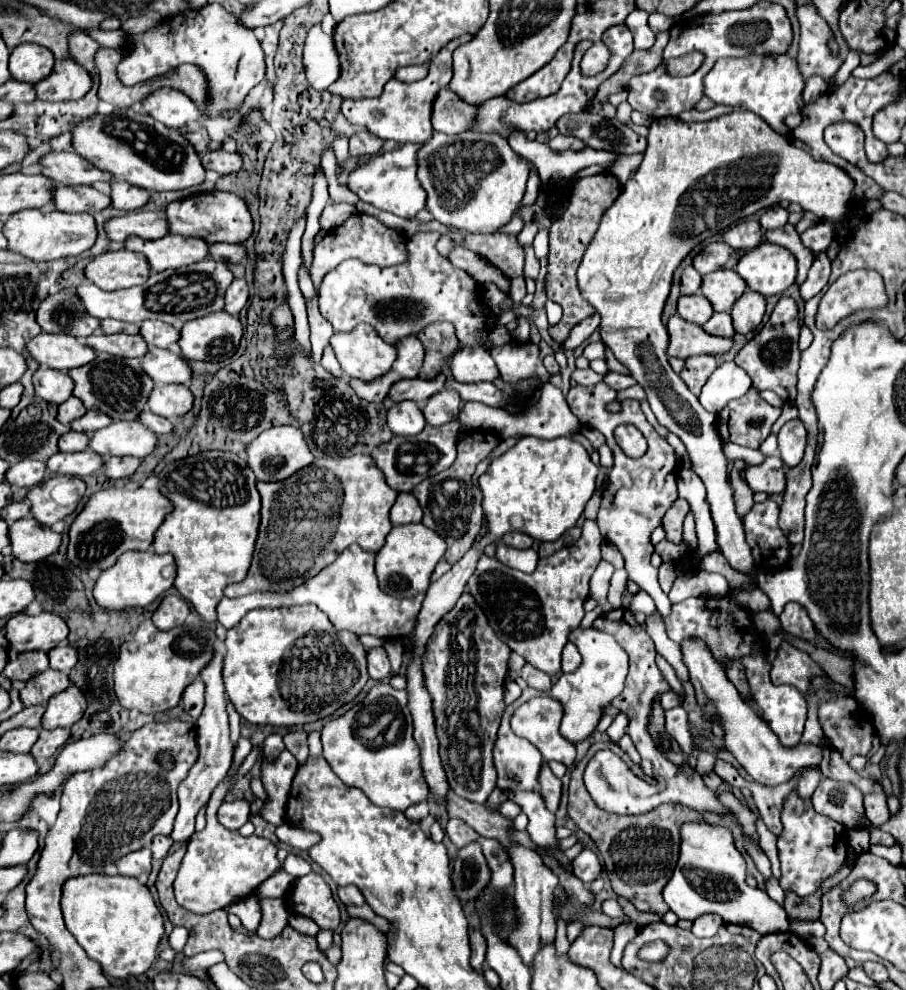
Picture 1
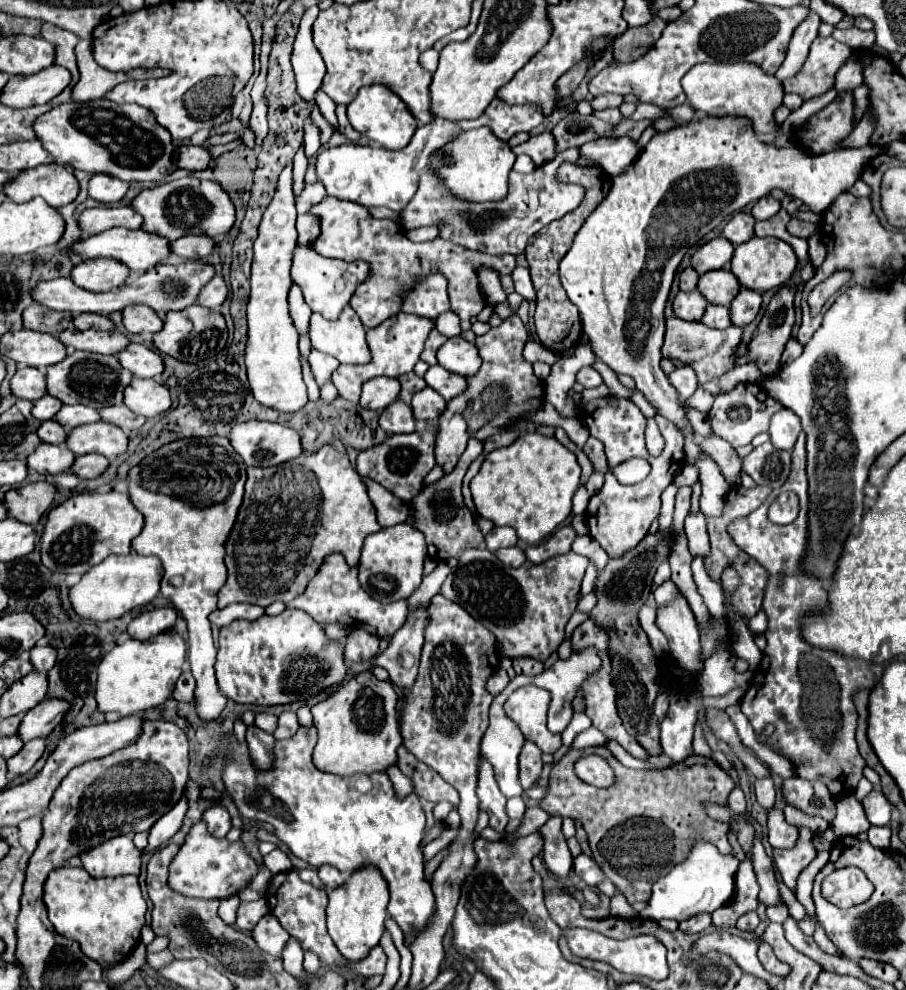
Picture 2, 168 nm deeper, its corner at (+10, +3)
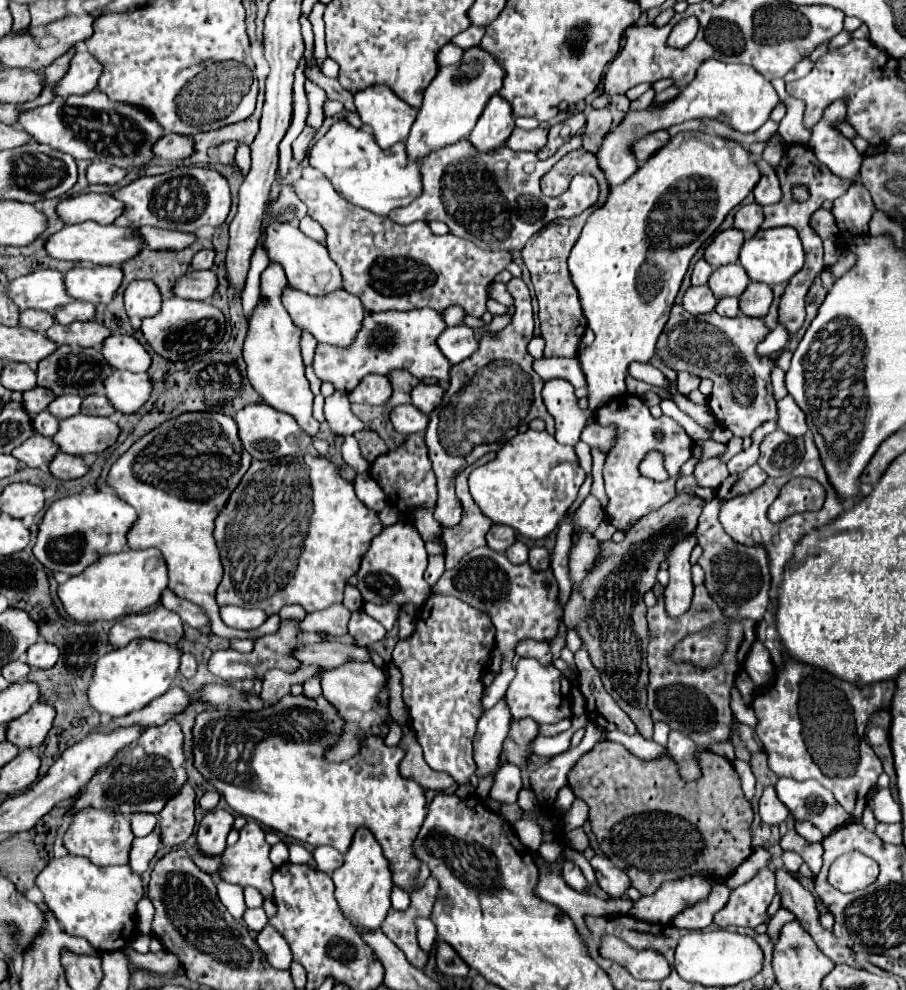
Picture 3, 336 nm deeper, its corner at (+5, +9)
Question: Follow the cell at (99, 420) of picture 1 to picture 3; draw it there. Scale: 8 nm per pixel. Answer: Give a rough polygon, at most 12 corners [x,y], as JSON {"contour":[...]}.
{"contour":[[56,396],[48,412],[58,420],[80,412],[78,396]]}

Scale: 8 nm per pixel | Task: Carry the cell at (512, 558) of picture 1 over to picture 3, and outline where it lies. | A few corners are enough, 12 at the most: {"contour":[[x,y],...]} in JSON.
{"contour":[[514,542],[506,556],[514,564],[528,560],[528,548],[522,542]]}

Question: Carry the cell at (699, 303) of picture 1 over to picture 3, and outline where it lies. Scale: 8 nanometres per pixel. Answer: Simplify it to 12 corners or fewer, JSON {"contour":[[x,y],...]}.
{"contour":[[690,286],[682,304],[690,314],[708,314],[718,300],[708,286]]}

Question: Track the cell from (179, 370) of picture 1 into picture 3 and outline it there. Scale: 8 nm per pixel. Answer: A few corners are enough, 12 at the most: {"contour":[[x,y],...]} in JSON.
{"contour":[[112,334],[102,356],[116,370],[146,372],[150,354],[134,336]]}

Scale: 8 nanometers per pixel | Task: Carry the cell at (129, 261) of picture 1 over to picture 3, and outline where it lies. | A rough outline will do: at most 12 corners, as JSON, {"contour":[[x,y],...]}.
{"contour":[[120,266],[72,268],[64,276],[74,300],[108,304]]}

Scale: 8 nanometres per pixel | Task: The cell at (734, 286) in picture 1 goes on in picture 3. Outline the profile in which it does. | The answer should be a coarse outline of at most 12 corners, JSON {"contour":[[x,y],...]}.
{"contour":[[740,264],[720,266],[708,286],[716,298],[740,296],[750,278]]}

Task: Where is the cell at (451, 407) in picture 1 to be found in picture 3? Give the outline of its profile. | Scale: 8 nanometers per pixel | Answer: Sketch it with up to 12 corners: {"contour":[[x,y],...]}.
{"contour":[[420,382],[412,404],[430,414],[444,396],[440,384]]}

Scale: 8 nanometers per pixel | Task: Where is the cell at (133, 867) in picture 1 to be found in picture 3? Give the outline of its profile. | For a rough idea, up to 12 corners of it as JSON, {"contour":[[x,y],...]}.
{"contour":[[108,808],[72,812],[62,844],[96,866],[128,864],[134,834]]}

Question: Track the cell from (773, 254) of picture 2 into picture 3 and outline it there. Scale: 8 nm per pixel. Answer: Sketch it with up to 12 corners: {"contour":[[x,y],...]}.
{"contour":[[758,230],[740,264],[754,282],[786,280],[804,266],[798,232]]}

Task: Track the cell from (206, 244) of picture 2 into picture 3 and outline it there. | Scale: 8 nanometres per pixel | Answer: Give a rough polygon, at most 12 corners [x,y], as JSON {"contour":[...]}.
{"contour":[[138,228],[152,250],[182,250],[194,242],[194,234]]}

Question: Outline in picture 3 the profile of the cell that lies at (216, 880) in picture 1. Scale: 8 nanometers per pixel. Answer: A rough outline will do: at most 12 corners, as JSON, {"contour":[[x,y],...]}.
{"contour":[[194,856],[194,862],[204,872],[218,876],[220,858]]}

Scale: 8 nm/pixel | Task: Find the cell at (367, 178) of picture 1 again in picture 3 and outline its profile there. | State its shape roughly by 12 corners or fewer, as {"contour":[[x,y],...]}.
{"contour":[[346,120],[308,162],[380,216],[422,194],[404,142],[382,150]]}

